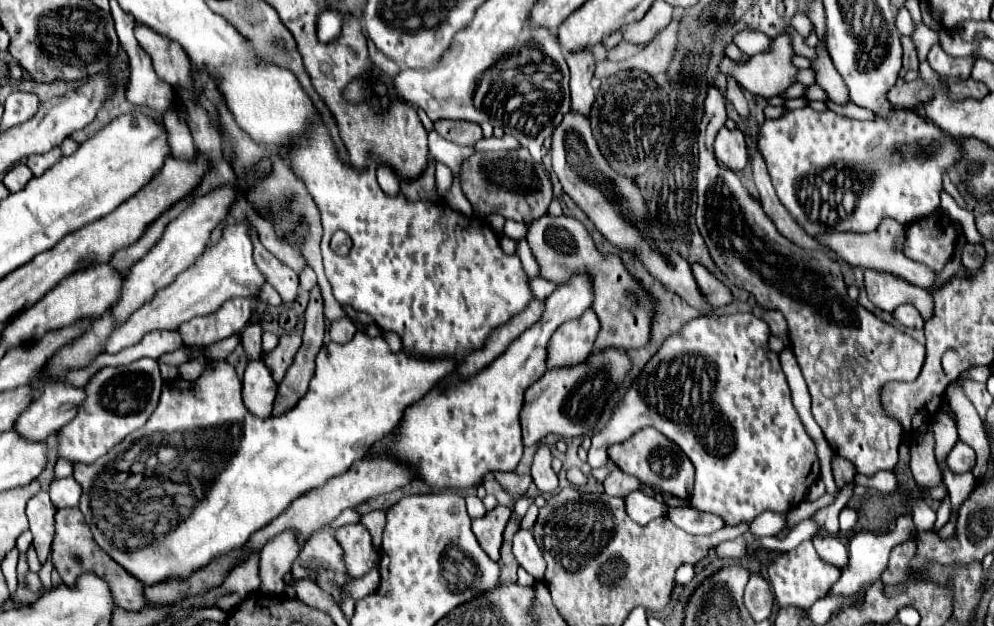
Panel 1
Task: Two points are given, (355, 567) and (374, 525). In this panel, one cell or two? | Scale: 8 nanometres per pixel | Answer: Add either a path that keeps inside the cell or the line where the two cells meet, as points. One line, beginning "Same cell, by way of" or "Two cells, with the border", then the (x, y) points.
Two cells, with the border (359, 523), (361, 523), (361, 525), (364, 525), (366, 527), (366, 530), (371, 534), (374, 552), (380, 553)

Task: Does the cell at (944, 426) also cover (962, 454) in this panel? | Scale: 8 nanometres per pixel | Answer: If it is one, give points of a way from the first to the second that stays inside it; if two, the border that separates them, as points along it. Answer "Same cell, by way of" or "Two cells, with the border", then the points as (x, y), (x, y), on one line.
Two cells, with the border (943, 463), (946, 459), (946, 456), (951, 452), (951, 449), (960, 440)

